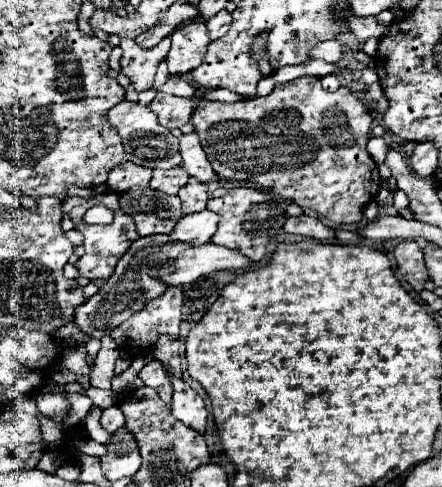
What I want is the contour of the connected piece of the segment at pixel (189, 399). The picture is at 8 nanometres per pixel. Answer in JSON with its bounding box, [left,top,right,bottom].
[169,374,207,434]

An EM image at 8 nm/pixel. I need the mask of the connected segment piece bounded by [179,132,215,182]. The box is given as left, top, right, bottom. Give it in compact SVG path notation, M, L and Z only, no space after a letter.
M195 132L183 134L179 138L181 144L181 156L183 156L183 166L191 178L199 178L199 182L211 182L215 178L215 170L211 168L209 160L205 158L205 152L199 144L199 138Z

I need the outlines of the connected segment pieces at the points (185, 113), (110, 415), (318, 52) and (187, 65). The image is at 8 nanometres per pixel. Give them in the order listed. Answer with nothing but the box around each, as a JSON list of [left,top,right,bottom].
[[149,94,195,128],[101,406,125,434],[311,40,345,62],[167,20,209,76]]

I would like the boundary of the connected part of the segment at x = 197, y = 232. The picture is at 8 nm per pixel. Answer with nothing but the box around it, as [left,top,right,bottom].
[171,210,219,246]

